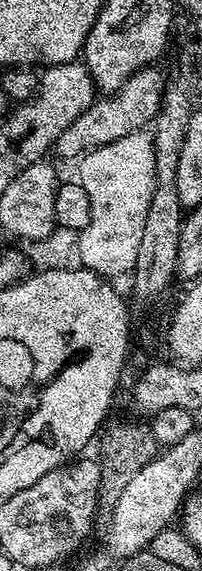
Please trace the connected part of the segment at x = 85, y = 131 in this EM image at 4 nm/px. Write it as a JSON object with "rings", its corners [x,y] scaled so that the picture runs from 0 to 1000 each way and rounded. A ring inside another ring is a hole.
{"rings":[[[738,116],[663,128],[579,161],[500,166],[426,193],[426,200],[386,200],[327,228],[277,243],[272,271],[317,280],[391,282],[436,266],[485,263],[485,256],[525,256],[545,249],[584,249],[584,242],[624,242],[624,235],[728,226],[792,198],[817,135],[772,128],[767,117]]]}

